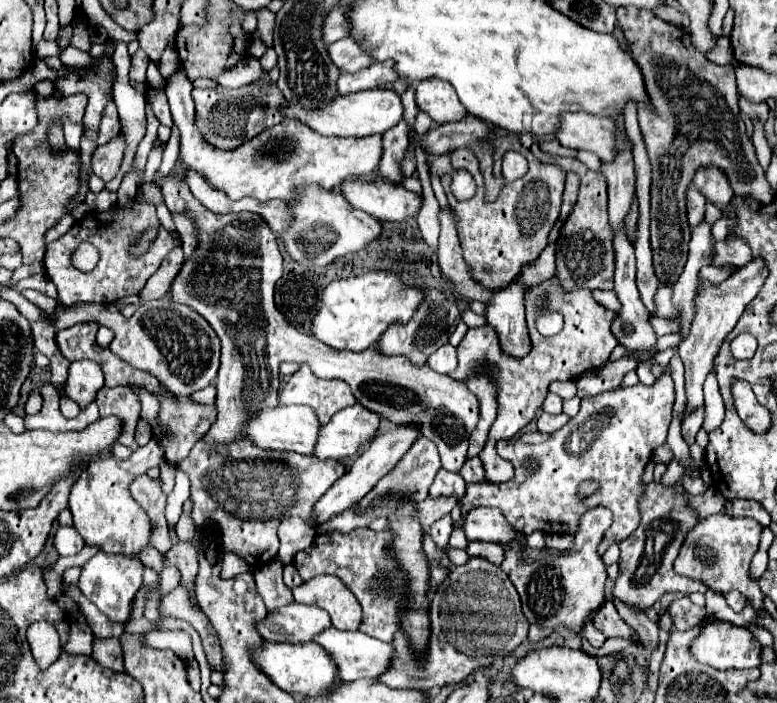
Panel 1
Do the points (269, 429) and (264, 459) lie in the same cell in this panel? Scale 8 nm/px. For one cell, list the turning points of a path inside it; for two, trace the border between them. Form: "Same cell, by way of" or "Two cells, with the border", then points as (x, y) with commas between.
Two cells, with the border (242, 439), (249, 440), (251, 444), (254, 444), (257, 448), (262, 448), (263, 450), (278, 450), (279, 452), (296, 452), (297, 454), (312, 455)

